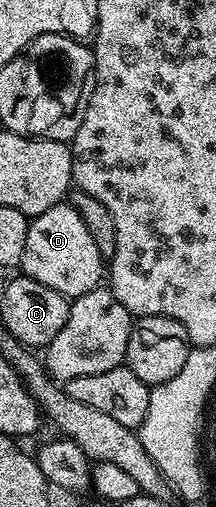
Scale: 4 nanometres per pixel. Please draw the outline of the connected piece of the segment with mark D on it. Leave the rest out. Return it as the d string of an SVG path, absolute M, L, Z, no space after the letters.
M68 202L51 206L51 210L30 219L27 246L23 246L19 268L35 282L67 298L87 294L95 290L103 280L103 261L99 246L95 246L87 226L83 226L83 218L79 218L79 214Z

